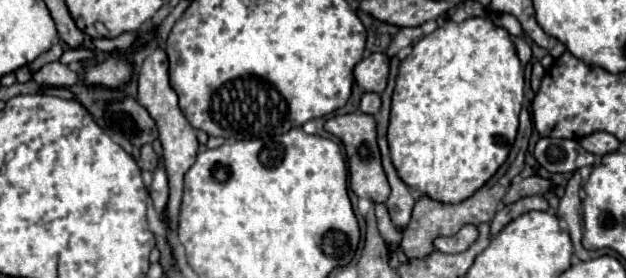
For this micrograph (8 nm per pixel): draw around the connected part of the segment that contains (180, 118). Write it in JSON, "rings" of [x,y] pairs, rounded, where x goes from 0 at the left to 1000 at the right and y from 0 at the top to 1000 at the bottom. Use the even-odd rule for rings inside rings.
{"rings":[[[259,169],[240,191],[240,205],[230,212],[224,263],[220,263],[220,371],[240,406],[240,421],[249,435],[256,464],[256,507],[262,529],[262,594],[268,622],[268,658],[272,658],[272,723],[265,745],[268,773],[268,817],[281,824],[284,809],[284,745],[291,723],[291,673],[294,673],[294,622],[310,594],[313,558],[316,558],[316,500],[313,500],[313,464],[300,442],[294,406],[284,385],[284,342],[272,313],[268,291],[268,198]]]}

